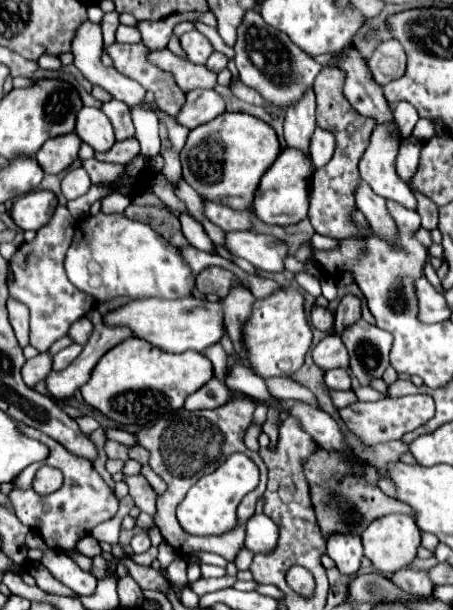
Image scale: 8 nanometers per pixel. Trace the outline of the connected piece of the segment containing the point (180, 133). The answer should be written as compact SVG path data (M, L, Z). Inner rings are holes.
M156 108L156 114L158 114L160 122L164 122L164 124L166 124L172 146L174 146L176 150L182 150L182 146L184 146L186 136L188 136L188 132L190 132L190 130L188 130L188 128L180 128L180 124L176 124L176 118L172 118L172 116L164 116L164 112L158 112L158 108Z

